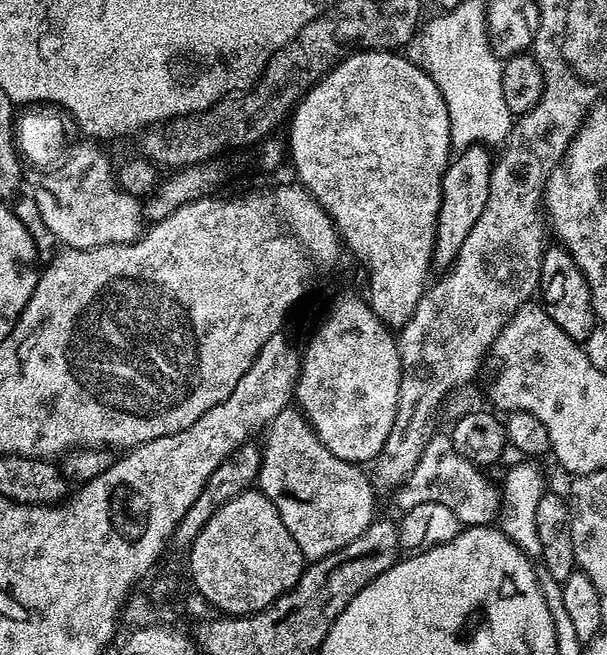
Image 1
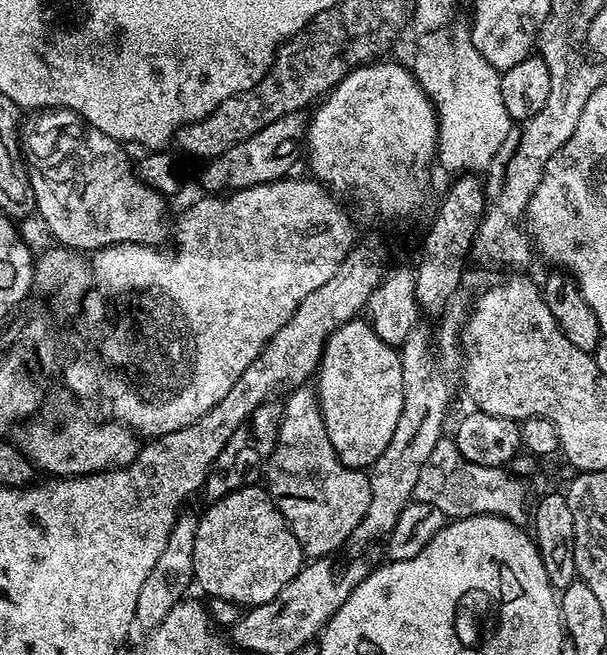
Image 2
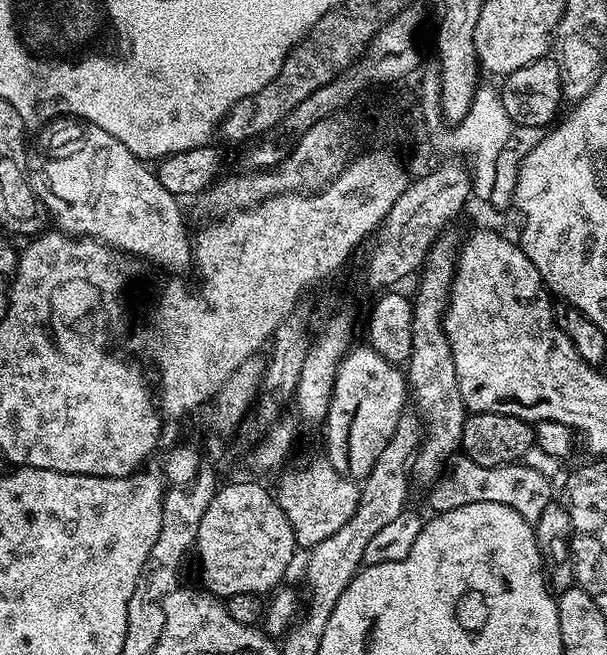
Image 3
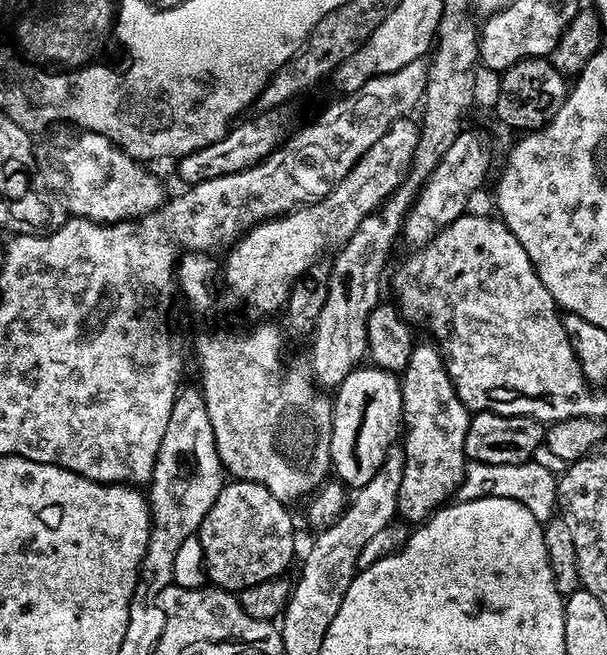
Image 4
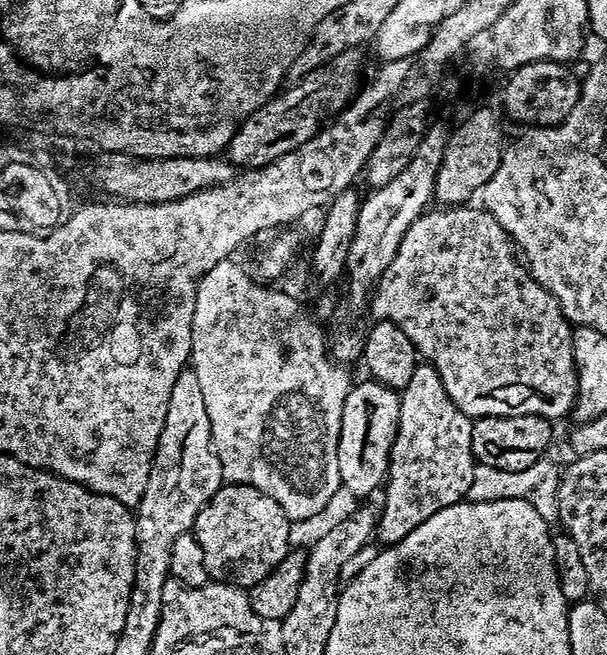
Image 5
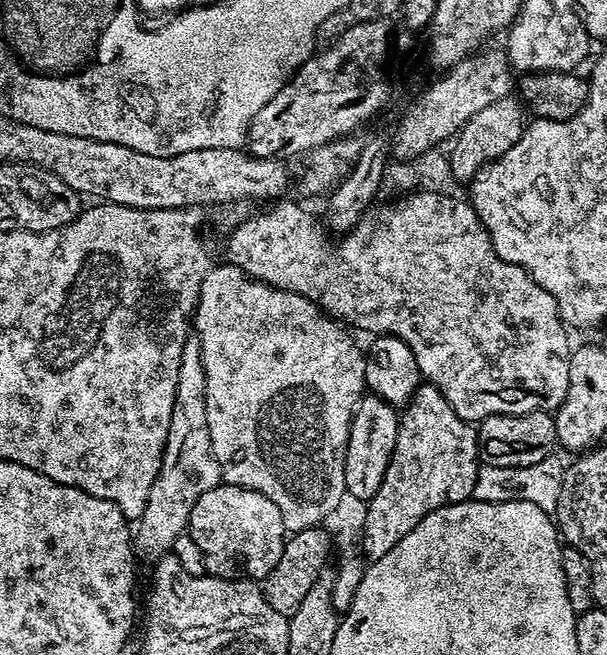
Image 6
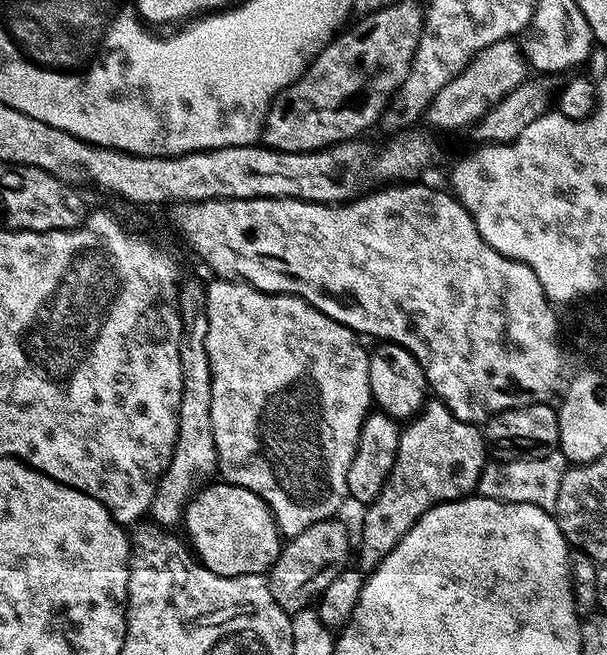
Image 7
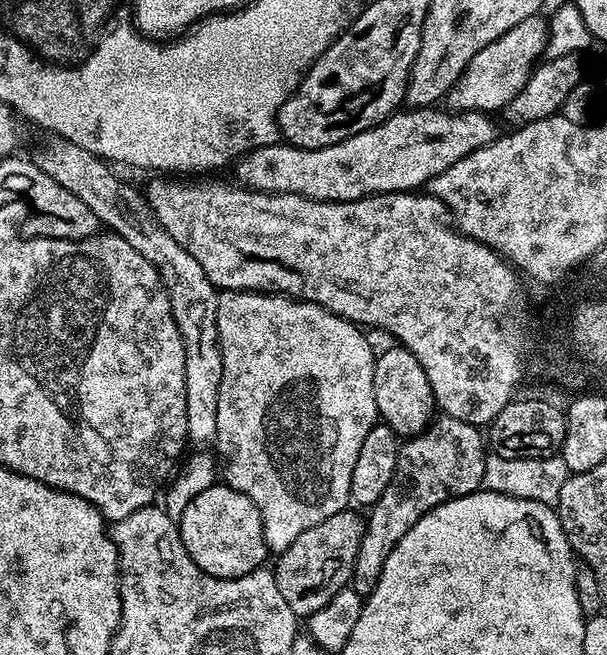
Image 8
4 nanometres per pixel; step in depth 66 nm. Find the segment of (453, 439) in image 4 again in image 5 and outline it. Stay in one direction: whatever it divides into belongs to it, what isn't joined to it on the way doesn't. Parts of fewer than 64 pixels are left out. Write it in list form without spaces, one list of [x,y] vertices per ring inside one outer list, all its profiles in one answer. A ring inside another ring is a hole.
[[[417,363],[410,382],[406,382],[400,392],[398,434],[390,450],[388,474],[382,485],[384,505],[381,503],[378,508],[375,539],[384,546],[402,542],[410,530],[422,526],[422,522],[438,514],[438,510],[461,503],[467,497],[470,482],[474,482],[476,465],[472,453],[472,420],[462,410],[458,410],[454,402],[450,402],[450,394],[446,394],[446,386],[442,386],[438,370],[430,363]]]

